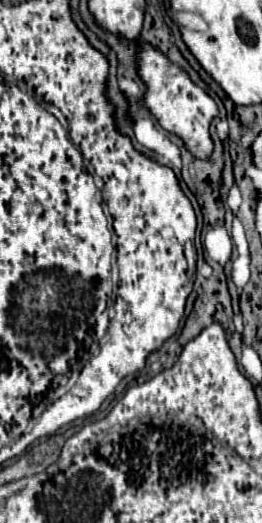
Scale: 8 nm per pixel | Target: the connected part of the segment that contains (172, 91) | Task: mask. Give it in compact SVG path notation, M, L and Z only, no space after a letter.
M145 46L139 54L139 74L147 84L145 92L145 106L151 110L151 114L159 120L159 124L169 130L171 134L177 134L183 138L185 146L191 150L197 158L207 158L213 150L213 140L209 136L209 124L217 116L217 104L213 98L209 98L199 86L195 86L185 72L179 72L177 76L169 76L169 60L155 48Z

